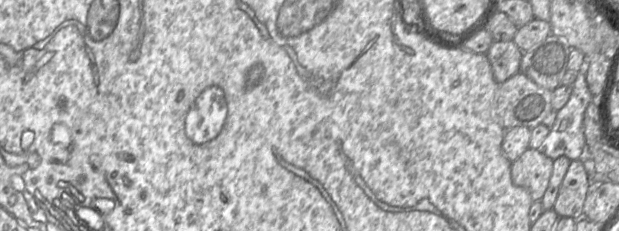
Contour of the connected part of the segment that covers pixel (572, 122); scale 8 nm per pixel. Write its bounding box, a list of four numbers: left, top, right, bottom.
[538,56,595,161]

